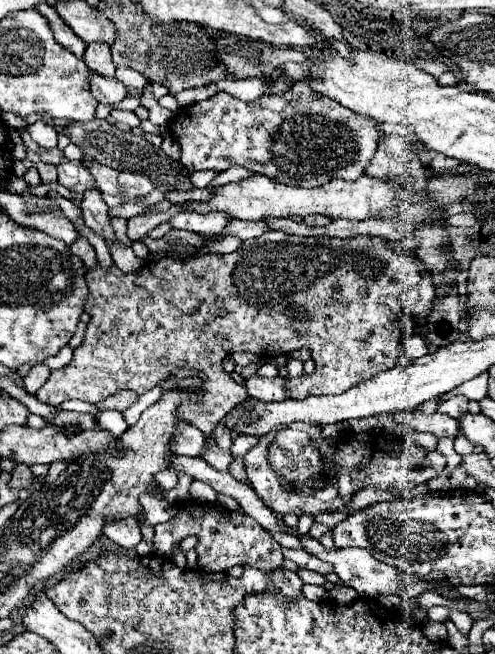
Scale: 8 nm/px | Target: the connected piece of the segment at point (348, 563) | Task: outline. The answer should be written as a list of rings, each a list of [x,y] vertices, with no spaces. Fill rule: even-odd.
[[[304,534],[298,538],[302,548],[310,554],[310,556],[316,556],[320,558],[322,562],[328,562],[334,566],[334,572],[338,574],[338,578],[344,582],[344,586],[350,586],[354,588],[362,598],[376,598],[378,594],[396,594],[398,588],[404,584],[400,580],[400,570],[396,570],[394,566],[388,566],[384,562],[378,562],[368,550],[362,550],[362,548],[344,548],[344,550],[326,550],[318,538],[312,538],[310,534]]]

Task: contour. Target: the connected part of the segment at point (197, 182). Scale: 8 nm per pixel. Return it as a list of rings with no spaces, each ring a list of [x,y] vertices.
[[[212,170],[198,171],[190,173],[190,179],[196,188],[202,189],[207,187],[217,174],[217,172]]]

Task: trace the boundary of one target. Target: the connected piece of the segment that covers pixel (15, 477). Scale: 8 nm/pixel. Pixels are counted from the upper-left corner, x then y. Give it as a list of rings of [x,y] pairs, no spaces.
[[[18,464],[18,466],[14,468],[14,472],[12,472],[10,488],[14,488],[14,490],[22,490],[22,488],[26,488],[26,486],[32,484],[32,478],[34,478],[34,474],[30,472],[30,468],[28,468],[26,464]]]

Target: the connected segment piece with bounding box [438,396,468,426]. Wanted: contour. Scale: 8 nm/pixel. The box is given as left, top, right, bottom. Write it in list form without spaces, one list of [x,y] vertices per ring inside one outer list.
[[[454,396],[450,400],[446,400],[446,402],[442,402],[438,410],[452,416],[460,426],[460,414],[468,410],[468,399],[465,396]]]

